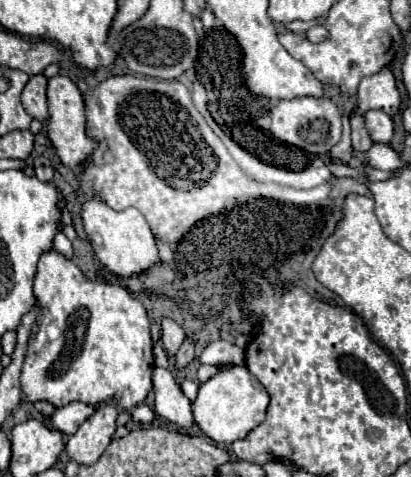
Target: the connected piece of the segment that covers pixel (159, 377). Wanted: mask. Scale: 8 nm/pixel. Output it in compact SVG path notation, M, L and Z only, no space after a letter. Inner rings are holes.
M155 368L153 372L153 392L155 392L155 412L169 422L191 428L193 416L191 416L191 400L185 398L181 392L181 386L175 382L173 374L167 368Z

